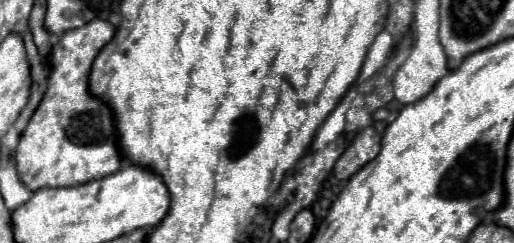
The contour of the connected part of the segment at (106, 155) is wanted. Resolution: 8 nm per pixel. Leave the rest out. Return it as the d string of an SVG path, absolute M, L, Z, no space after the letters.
M104 19L68 29L52 49L48 91L32 115L16 151L16 171L30 191L42 187L70 187L106 177L120 169L124 157L114 127L114 111L88 89L88 75L96 53L114 37L116 27Z

